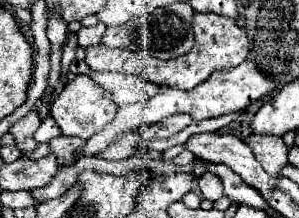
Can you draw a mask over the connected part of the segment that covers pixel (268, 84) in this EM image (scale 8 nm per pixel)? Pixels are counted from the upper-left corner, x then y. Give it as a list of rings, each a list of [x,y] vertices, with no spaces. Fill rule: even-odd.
[[[245,60],[245,62],[241,62],[239,66],[235,66],[231,70],[215,70],[215,74],[211,74],[211,78],[207,78],[207,82],[195,86],[193,90],[177,90],[177,88],[161,86],[157,96],[153,96],[149,100],[143,100],[143,102],[121,106],[117,110],[115,120],[109,122],[103,130],[99,130],[99,134],[89,138],[87,144],[79,150],[79,154],[93,156],[97,152],[103,152],[113,140],[119,138],[119,134],[129,132],[129,130],[137,130],[137,128],[147,126],[147,124],[157,124],[159,120],[163,120],[163,118],[167,118],[171,114],[183,112],[183,114],[189,114],[193,120],[205,120],[205,118],[213,118],[213,116],[245,110],[253,102],[257,102],[263,96],[267,96],[275,86],[277,86],[275,78],[265,76],[251,60]]]

